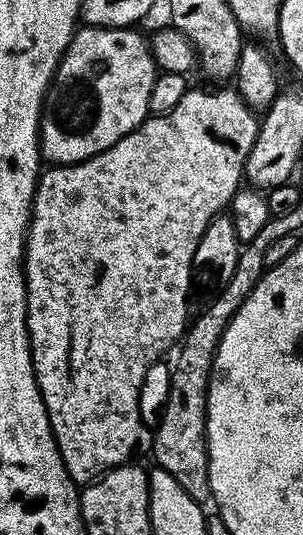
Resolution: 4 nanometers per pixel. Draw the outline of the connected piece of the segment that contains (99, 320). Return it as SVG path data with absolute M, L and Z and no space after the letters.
M192 87L182 95L182 99L178 99L178 103L169 113L149 116L148 120L140 124L133 133L127 133L122 139L118 139L118 143L114 143L114 147L110 147L90 159L79 161L77 165L52 165L41 172L40 181L36 185L36 194L32 200L32 219L28 222L28 239L24 251L24 284L28 287L28 339L32 343L32 366L36 372L36 382L40 388L44 406L48 408L52 433L56 436L56 446L73 481L77 483L91 482L94 475L114 469L117 465L125 464L131 458L128 456L135 451L136 444L140 441L140 388L143 387L144 380L148 377L148 368L155 363L156 357L162 356L168 348L171 350L184 336L185 328L190 321L190 313L188 317L188 288L192 285L192 273L194 274L192 260L194 259L195 248L198 247L199 240L202 239L209 221L231 206L232 196L236 194L237 189L241 188L242 182L245 180L244 164L250 155L250 147L254 147L254 139L259 130L260 121L257 114L240 98L240 94L236 92L235 88L196 89L196 87Z

